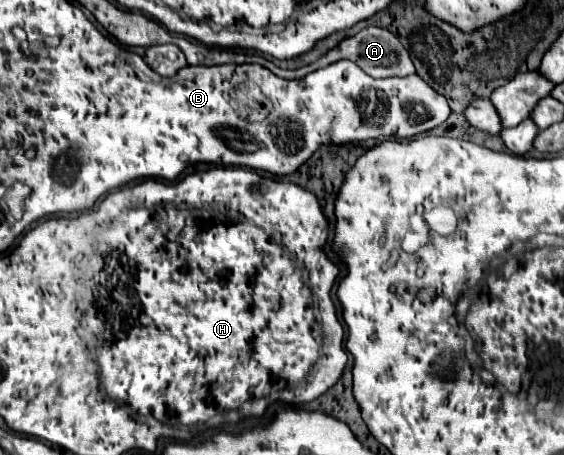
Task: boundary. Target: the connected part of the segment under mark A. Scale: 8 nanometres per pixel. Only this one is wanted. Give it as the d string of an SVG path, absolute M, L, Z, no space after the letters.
M367 26L363 28L359 34L351 36L351 38L345 38L339 42L339 46L335 46L331 52L329 52L327 58L319 58L317 62L305 66L305 68L299 68L299 70L283 70L281 74L289 80L295 80L295 78L305 78L309 72L321 68L321 66L327 66L329 62L337 62L341 58L347 58L351 62L355 62L363 72L367 72L369 76L373 78L389 78L389 76L409 76L415 72L415 66L411 62L411 56L409 52L403 48L403 44L395 38L395 34L391 34L387 28L379 28L379 26Z

